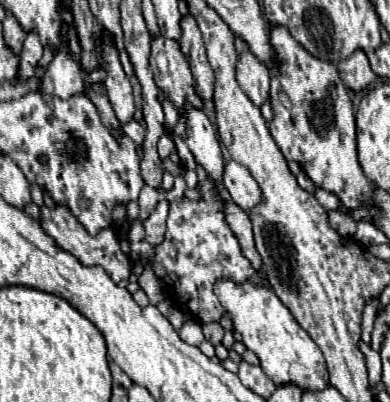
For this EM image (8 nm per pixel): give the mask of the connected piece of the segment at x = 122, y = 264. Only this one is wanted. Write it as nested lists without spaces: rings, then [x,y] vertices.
[[[42,205],[40,207],[40,223],[42,223],[42,229],[54,237],[54,241],[58,243],[58,247],[62,247],[64,251],[70,251],[74,257],[78,257],[80,263],[84,265],[100,265],[104,267],[104,271],[110,275],[112,281],[120,283],[124,279],[130,277],[130,259],[128,255],[120,249],[120,241],[116,237],[116,231],[114,227],[106,227],[102,231],[98,231],[96,235],[90,235],[84,225],[72,215],[72,211],[64,205],[56,205],[56,207],[46,207]]]

